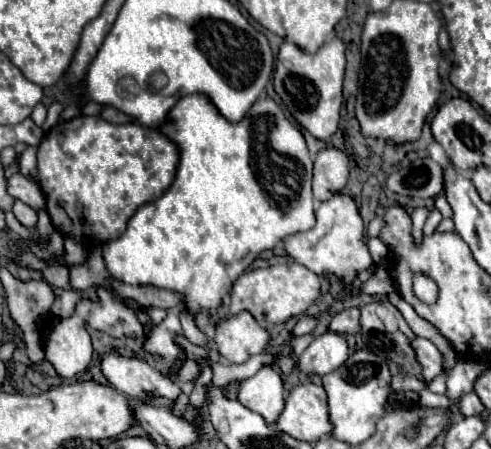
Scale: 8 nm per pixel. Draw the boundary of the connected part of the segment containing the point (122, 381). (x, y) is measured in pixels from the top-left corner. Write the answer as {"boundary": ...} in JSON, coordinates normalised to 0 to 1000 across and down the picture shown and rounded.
{"boundary":[[[226,786],[206,804],[206,826],[234,866],[271,889],[287,884],[287,875],[312,875],[312,884],[344,884],[352,893],[369,875],[360,853],[291,800],[255,800]]]}

